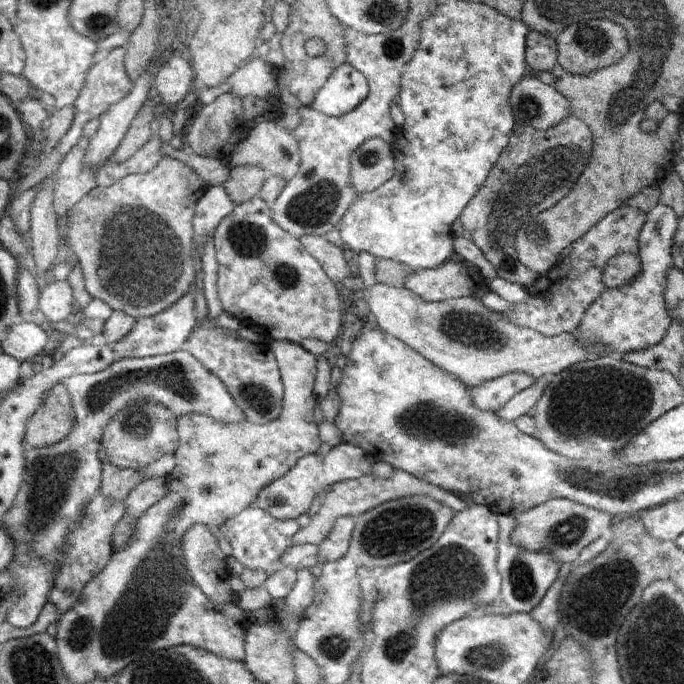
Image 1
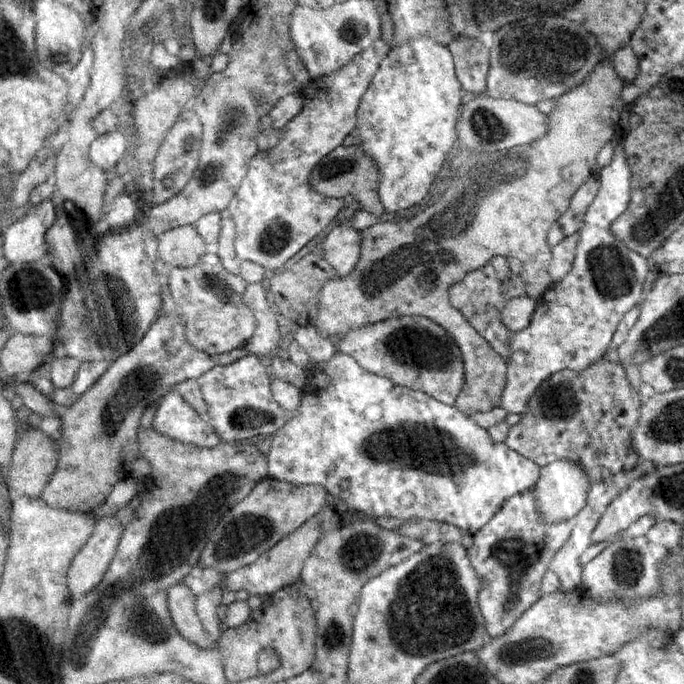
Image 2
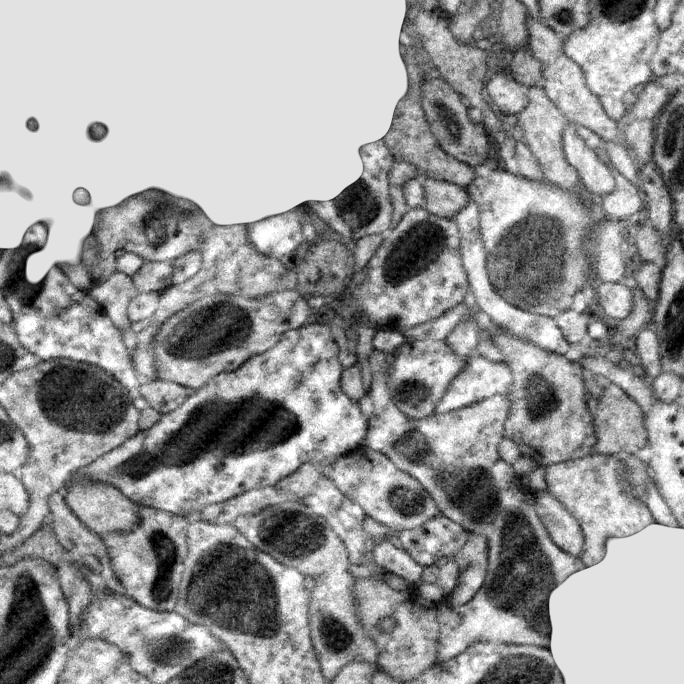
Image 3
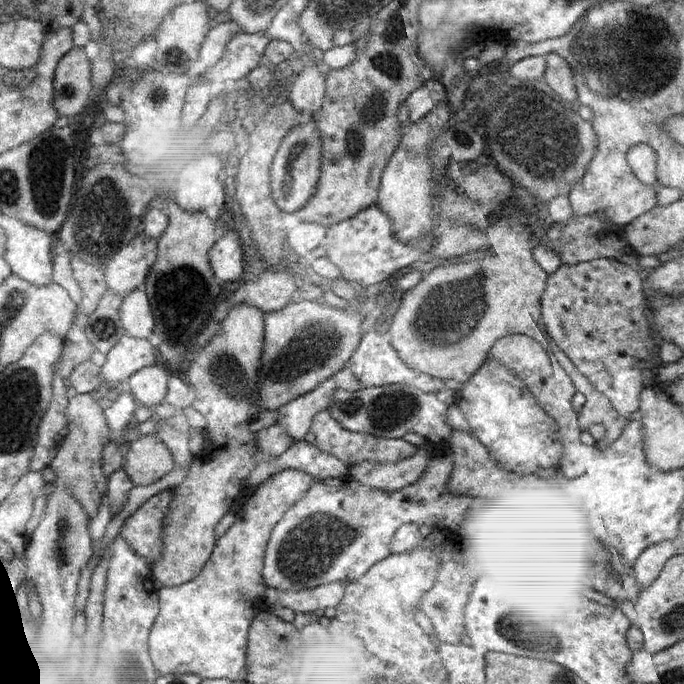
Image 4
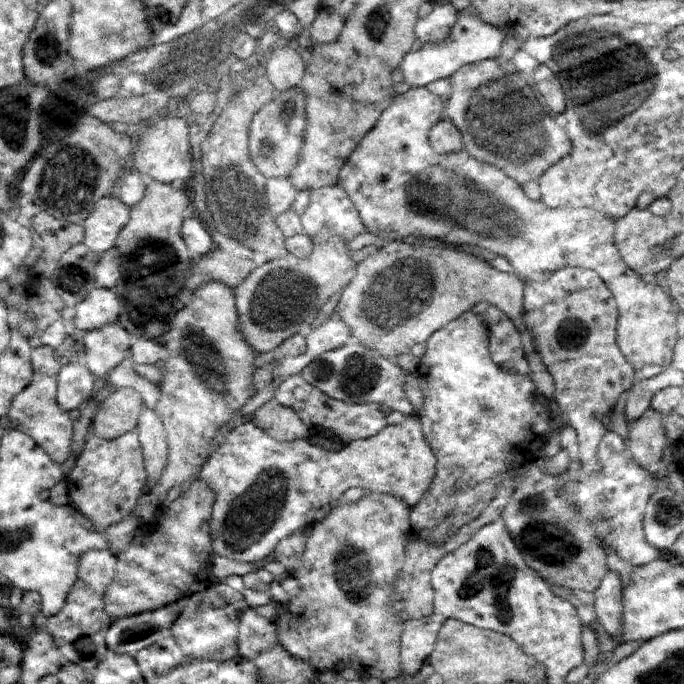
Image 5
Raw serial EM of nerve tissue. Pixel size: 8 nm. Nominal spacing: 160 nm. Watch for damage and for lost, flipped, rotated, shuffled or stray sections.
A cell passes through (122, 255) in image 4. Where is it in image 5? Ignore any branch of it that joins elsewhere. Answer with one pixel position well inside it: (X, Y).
(101, 229)

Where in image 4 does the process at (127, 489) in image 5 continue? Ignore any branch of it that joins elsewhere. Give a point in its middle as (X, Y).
(145, 532)

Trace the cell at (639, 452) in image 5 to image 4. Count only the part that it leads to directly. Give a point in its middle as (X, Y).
(669, 436)

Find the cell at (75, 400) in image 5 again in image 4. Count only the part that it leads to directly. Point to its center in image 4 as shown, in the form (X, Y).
(119, 418)

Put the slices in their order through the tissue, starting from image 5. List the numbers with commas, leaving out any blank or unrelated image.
5, 4, 2, 3, 1

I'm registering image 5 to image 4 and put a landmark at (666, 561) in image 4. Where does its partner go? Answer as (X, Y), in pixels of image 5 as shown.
(622, 570)

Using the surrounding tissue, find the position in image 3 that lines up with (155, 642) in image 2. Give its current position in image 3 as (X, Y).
(500, 603)

